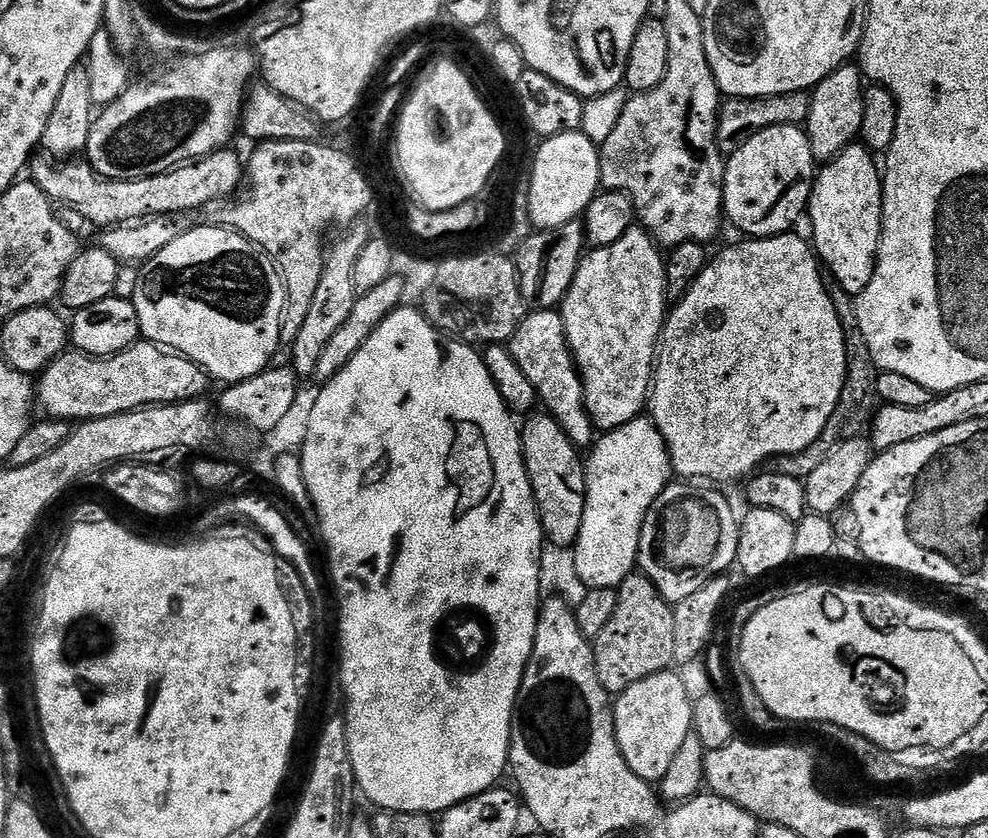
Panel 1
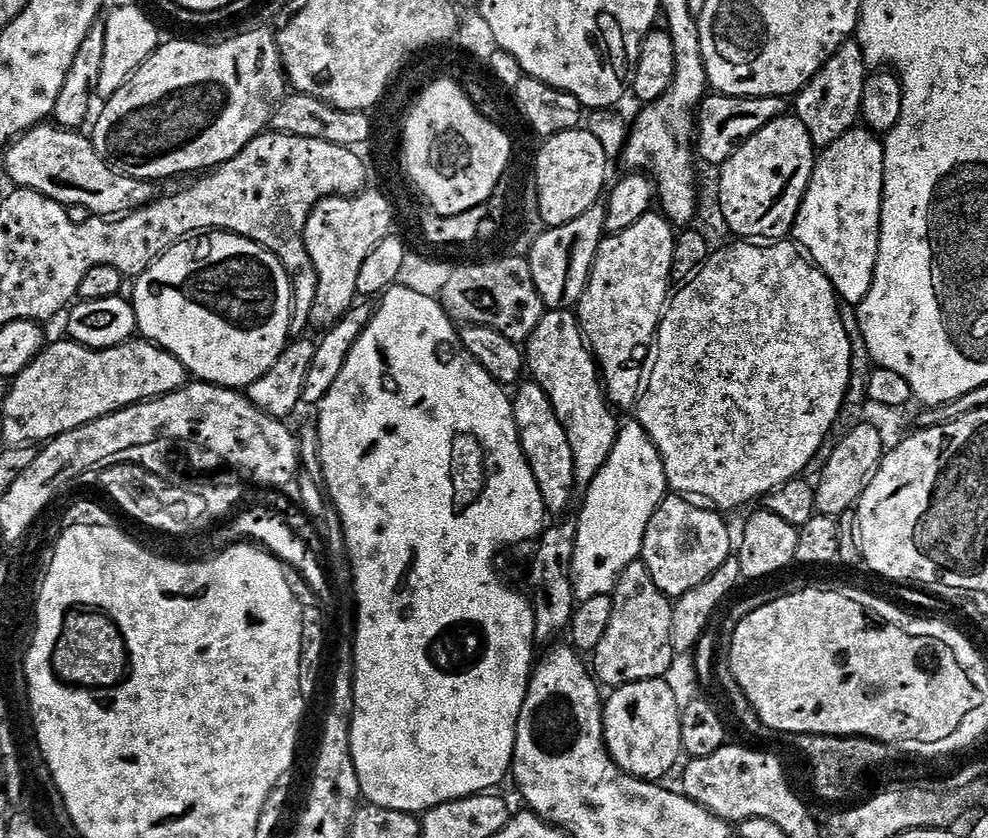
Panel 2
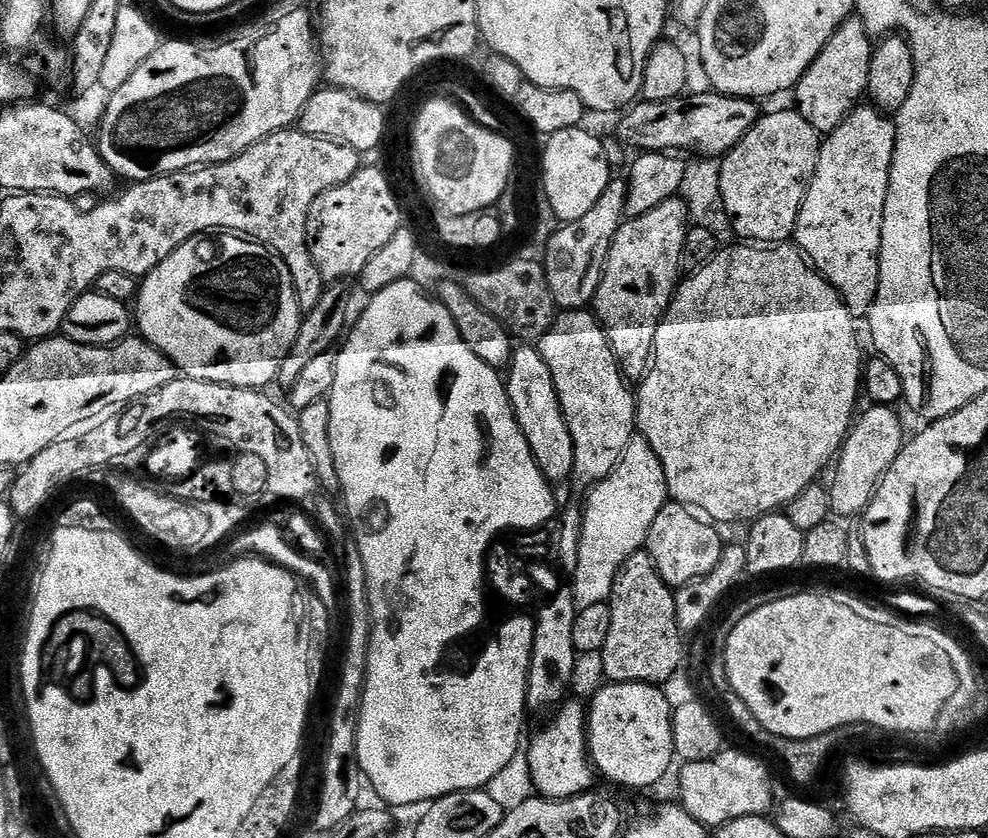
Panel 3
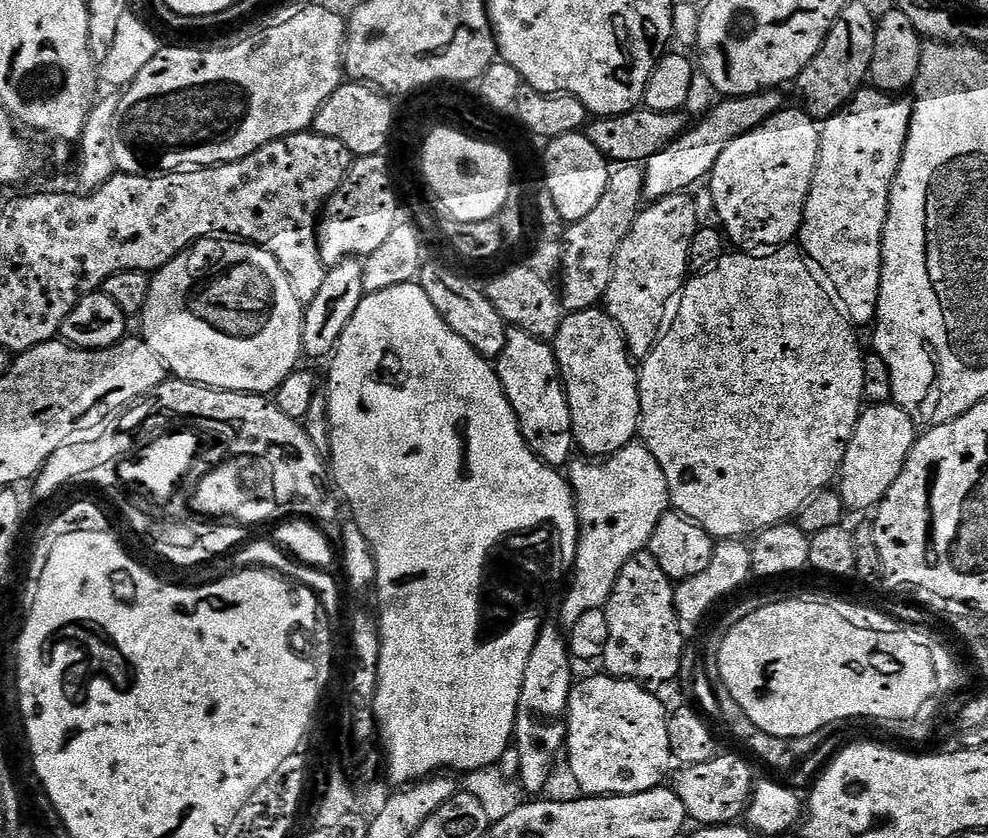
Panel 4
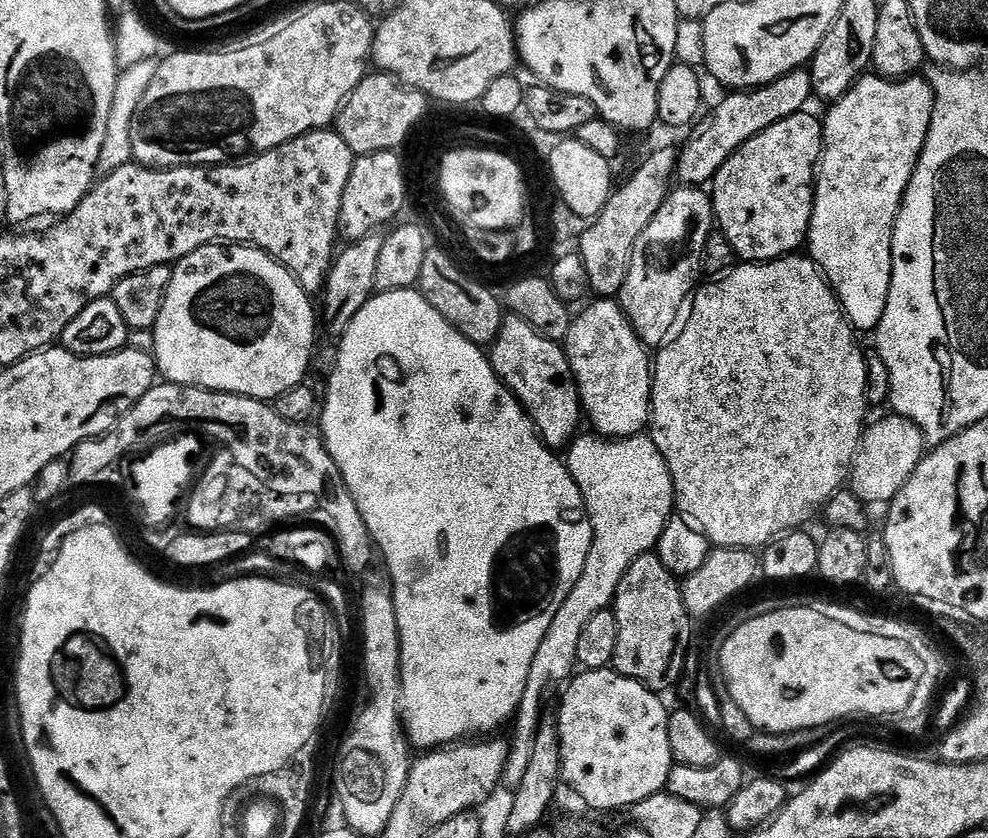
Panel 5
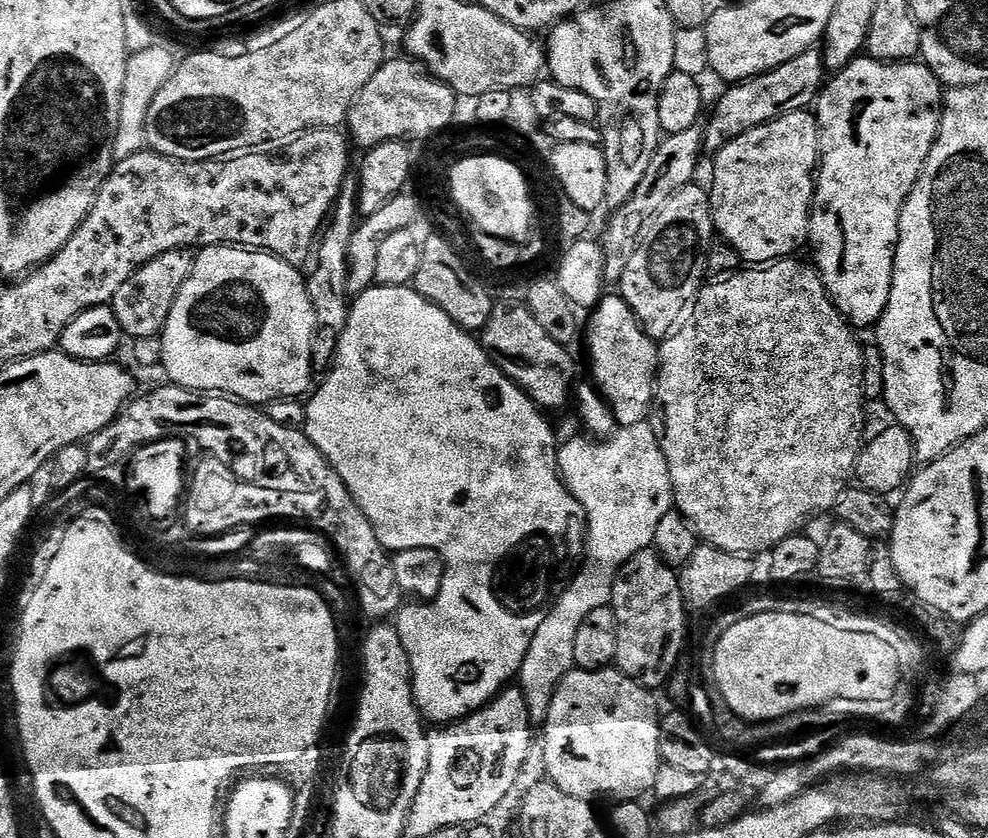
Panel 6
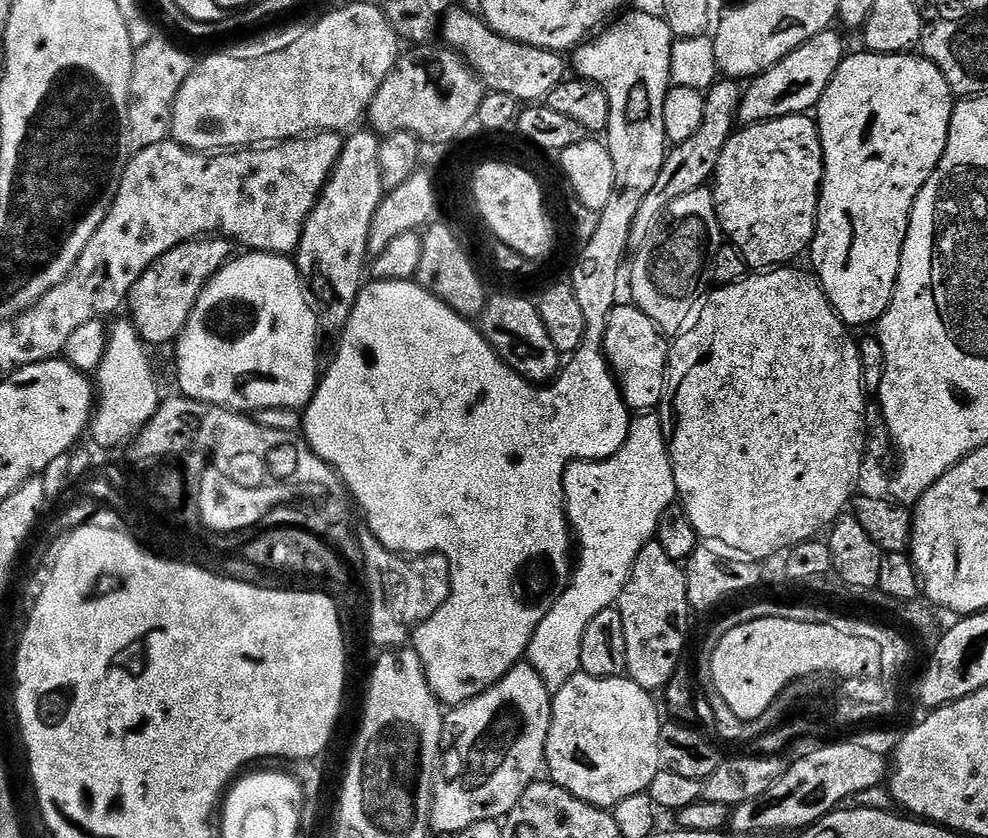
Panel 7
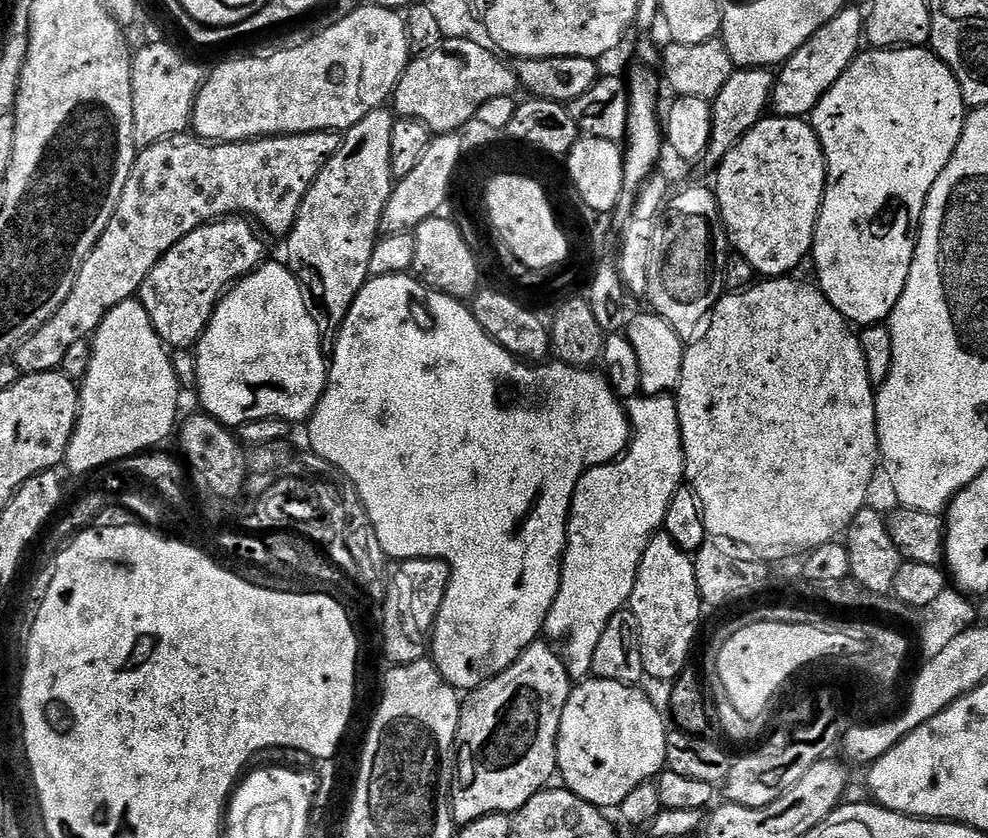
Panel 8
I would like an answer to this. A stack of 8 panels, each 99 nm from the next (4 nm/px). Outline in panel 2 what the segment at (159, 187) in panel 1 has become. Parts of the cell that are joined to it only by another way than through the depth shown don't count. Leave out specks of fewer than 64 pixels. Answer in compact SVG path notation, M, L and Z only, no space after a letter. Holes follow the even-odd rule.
M52 122L38 124L13 140L7 154L2 157L2 164L16 188L41 192L46 198L57 200L68 208L84 208L96 218L126 216L151 204L158 195L153 181L130 178L108 167L83 131L62 128Z

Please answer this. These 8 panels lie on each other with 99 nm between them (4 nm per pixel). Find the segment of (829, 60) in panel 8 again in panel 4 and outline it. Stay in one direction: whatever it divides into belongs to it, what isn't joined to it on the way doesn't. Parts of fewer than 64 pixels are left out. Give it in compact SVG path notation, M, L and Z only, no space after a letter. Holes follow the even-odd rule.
M776 90L757 92L755 96L724 98L720 105L701 122L697 128L689 127L684 135L665 146L662 152L654 154L644 164L644 198L655 202L667 196L687 193L700 179L711 177L718 154L730 146L734 138L746 134L767 122L775 112L785 107L786 101Z

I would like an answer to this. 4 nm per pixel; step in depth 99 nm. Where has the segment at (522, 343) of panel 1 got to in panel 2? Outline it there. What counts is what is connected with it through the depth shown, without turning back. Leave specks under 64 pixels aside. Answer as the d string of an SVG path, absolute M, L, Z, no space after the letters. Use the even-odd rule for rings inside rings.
M545 311L542 322L534 326L534 334L530 334L526 342L524 358L527 375L546 390L550 406L554 406L554 414L558 414L558 422L562 422L566 438L570 438L576 487L586 490L598 470L606 466L606 458L610 458L610 450L614 450L614 442L620 433L620 424L616 420L617 413L606 399L600 369L584 339L575 311Z

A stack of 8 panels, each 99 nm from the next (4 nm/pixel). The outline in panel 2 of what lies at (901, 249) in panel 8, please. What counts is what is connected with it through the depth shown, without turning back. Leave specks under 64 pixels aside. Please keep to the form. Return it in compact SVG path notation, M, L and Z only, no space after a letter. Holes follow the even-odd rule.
M854 127L819 153L792 236L830 278L843 303L859 306L870 294L880 249L883 197L884 142L877 133Z

